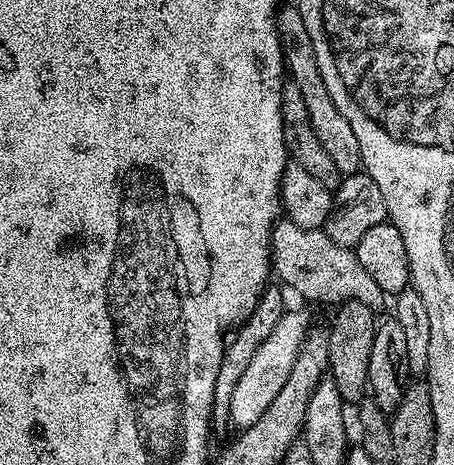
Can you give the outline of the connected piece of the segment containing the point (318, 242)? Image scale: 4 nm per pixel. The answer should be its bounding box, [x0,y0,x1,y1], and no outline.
[272,217,386,309]

